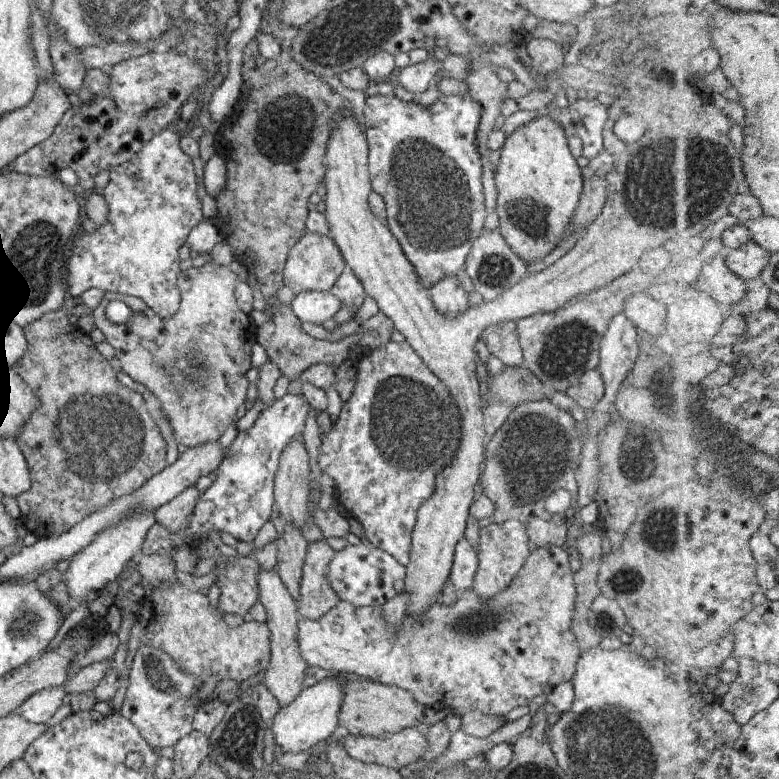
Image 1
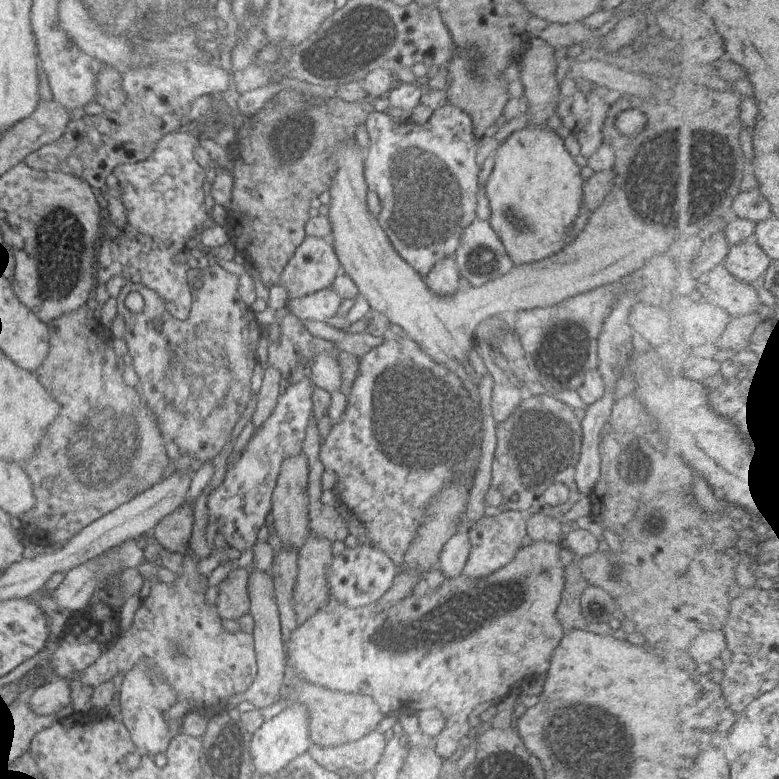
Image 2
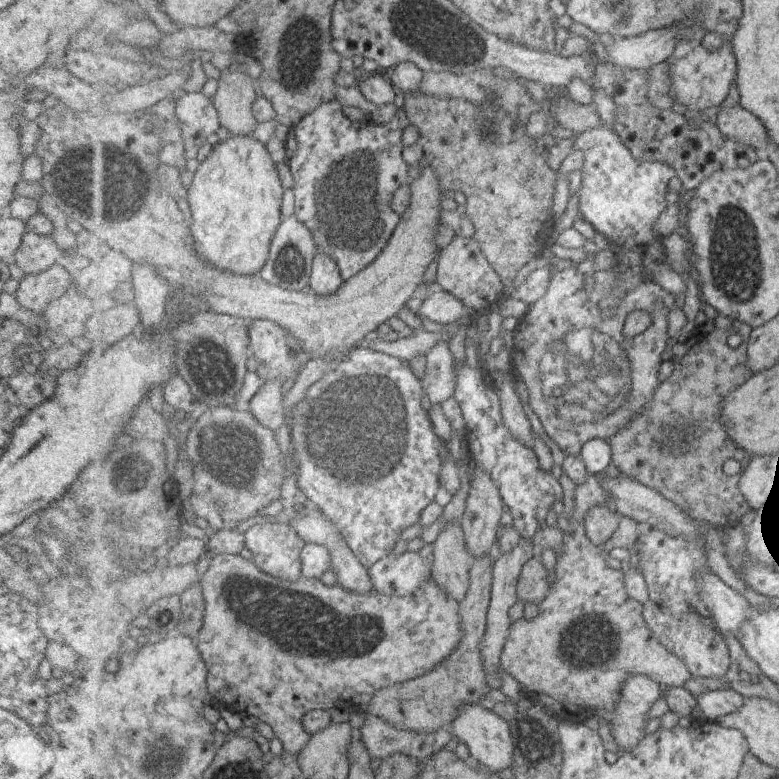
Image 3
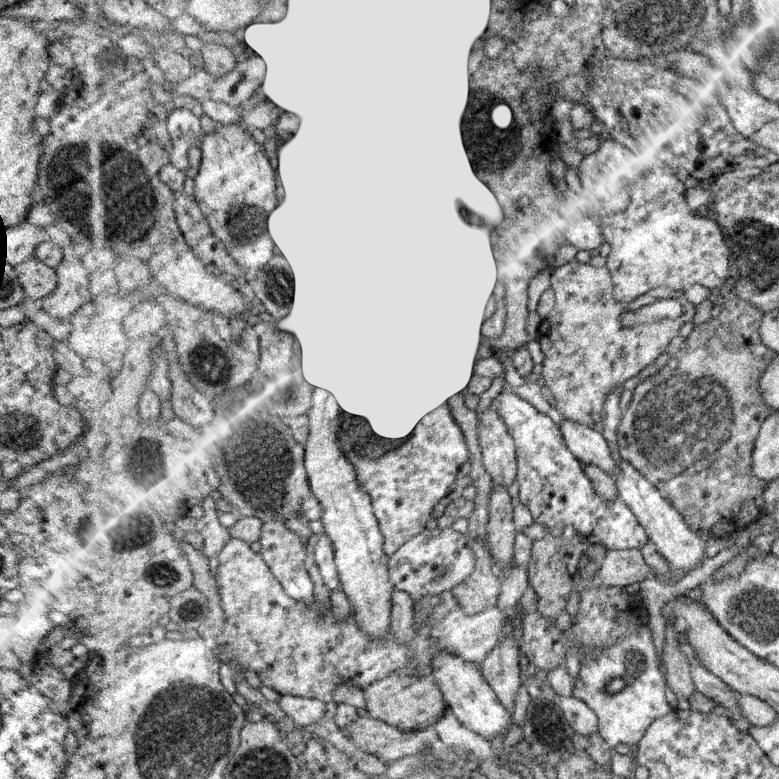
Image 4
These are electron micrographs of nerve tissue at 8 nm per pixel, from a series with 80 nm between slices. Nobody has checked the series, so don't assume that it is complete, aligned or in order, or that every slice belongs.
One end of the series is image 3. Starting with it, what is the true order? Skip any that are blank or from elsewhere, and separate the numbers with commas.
3, 2, 1, 4

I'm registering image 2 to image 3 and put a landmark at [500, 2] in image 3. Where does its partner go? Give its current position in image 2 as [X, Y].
[285, 13]

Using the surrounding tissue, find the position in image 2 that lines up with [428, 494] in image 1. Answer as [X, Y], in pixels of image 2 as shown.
[430, 486]

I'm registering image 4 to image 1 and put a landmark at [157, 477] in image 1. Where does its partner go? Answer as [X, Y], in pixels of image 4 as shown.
[624, 463]

